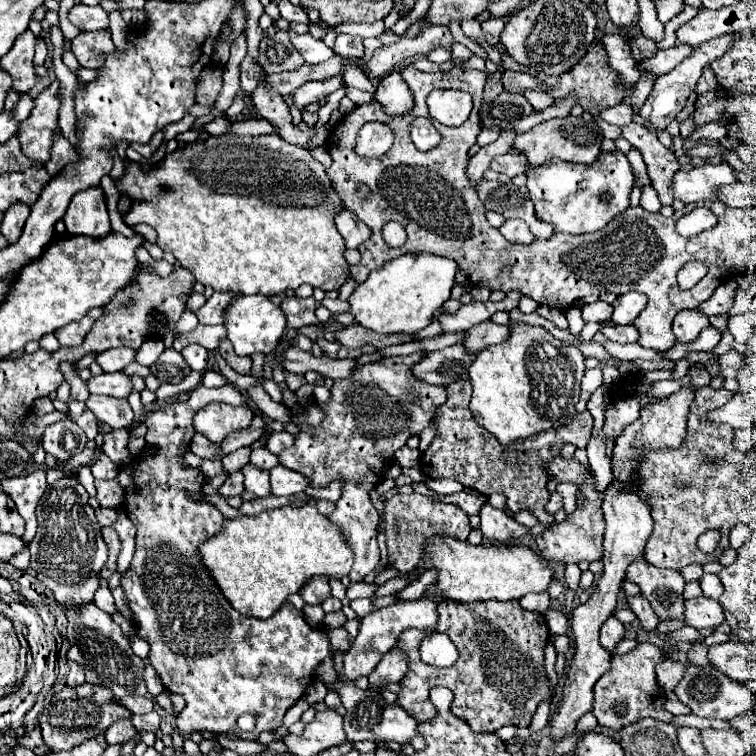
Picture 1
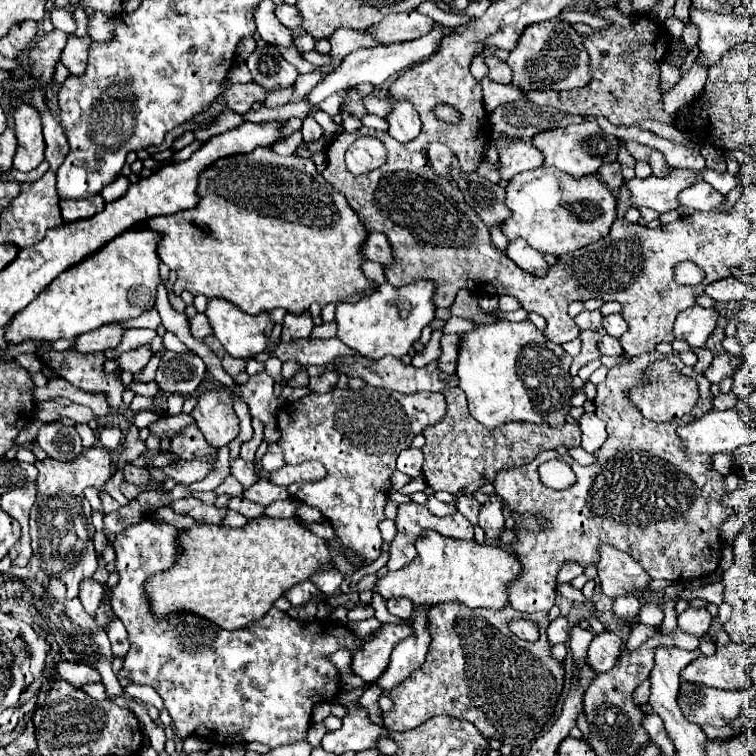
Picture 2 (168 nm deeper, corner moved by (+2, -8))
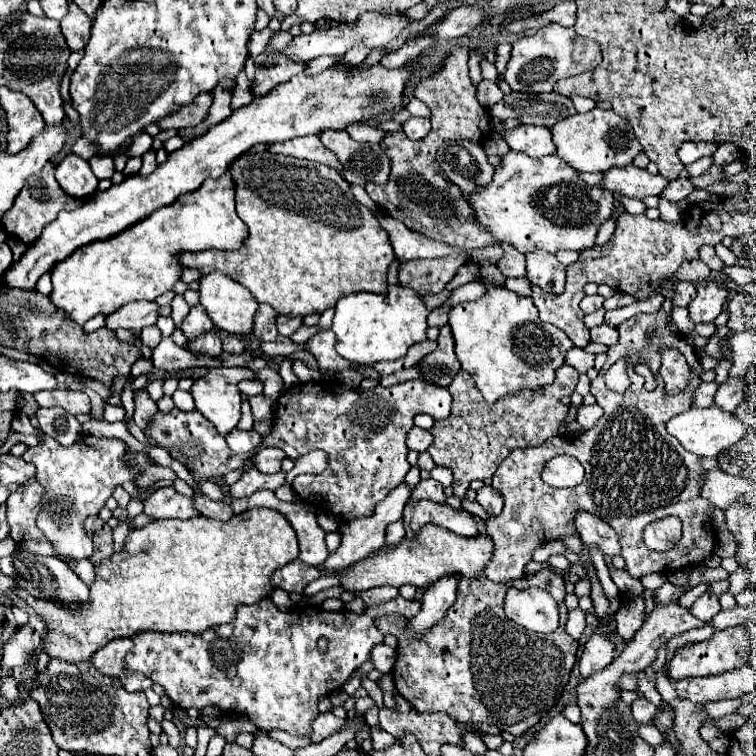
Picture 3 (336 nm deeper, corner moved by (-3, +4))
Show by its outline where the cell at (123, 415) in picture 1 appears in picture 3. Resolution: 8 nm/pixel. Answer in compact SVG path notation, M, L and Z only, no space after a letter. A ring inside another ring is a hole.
M42 390L34 394L36 402L42 408L52 408L52 406L60 406L66 412L78 416L78 414L90 414L92 406L90 406L90 398L86 396L86 392L76 392L76 390Z

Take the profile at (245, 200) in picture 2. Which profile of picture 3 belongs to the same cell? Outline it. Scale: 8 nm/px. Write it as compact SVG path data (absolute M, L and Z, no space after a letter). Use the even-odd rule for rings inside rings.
M260 152L260 154L242 154L238 156L230 166L228 172L232 176L232 182L236 186L236 210L238 216L242 218L242 222L248 226L248 236L242 242L242 248L238 250L202 250L202 252L180 252L176 256L178 264L182 268L194 268L198 270L202 276L204 274L212 274L212 272L222 272L230 278L234 278L236 282L240 282L242 286L246 286L252 296L260 302L260 304L270 304L278 314L288 314L288 316L308 316L312 312L324 312L328 306L334 306L338 298L354 294L354 292L376 292L376 294L386 294L388 290L388 282L386 282L386 270L390 266L390 262L394 260L394 250L390 246L388 234L386 230L380 226L380 222L374 218L374 214L366 208L360 206L356 202L356 198L352 196L352 192L348 190L348 182L330 166L320 164L320 162L310 162L310 160L300 160L294 156L284 156L284 154L272 154L272 152Z

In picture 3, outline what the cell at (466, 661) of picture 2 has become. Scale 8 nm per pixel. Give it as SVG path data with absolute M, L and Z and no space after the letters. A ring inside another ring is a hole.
M546 568L536 572L534 576L526 576L524 580L518 580L514 584L516 588L544 588L550 592L550 596L558 602L560 610L560 626L552 634L534 634L526 632L524 628L516 626L504 612L504 596L506 596L506 584L496 584L486 578L468 580L462 578L458 582L456 602L446 612L444 620L436 624L434 628L426 630L426 634L420 638L418 644L404 644L404 618L402 616L384 616L376 620L378 630L384 634L396 634L398 636L398 658L392 668L392 678L396 684L396 690L400 696L408 700L412 710L416 712L448 712L456 720L464 724L492 724L498 726L502 732L510 732L512 736L522 736L526 730L536 726L558 702L562 696L562 690L570 678L578 642L570 638L564 632L564 624L568 618L568 608L564 606L564 578Z

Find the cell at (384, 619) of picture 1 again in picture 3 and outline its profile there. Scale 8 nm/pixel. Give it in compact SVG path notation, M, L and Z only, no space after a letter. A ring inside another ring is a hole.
M378 644L370 652L370 660L372 660L372 664L374 664L376 670L380 670L382 674L386 674L386 672L390 672L394 668L396 648L388 646L388 644Z

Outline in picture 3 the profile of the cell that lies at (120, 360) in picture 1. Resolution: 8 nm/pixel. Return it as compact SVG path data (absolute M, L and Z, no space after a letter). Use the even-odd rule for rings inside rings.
M146 326L146 328L142 328L142 330L140 330L140 338L142 338L144 346L148 346L148 348L152 348L152 350L154 350L154 348L160 344L160 340L162 340L160 330L158 330L156 326Z

